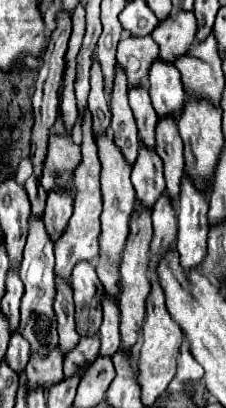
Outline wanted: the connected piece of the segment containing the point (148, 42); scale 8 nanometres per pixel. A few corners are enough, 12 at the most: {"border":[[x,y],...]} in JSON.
{"border":[[128,37],[118,45],[118,63],[128,89],[142,85],[158,59],[152,37]]}

